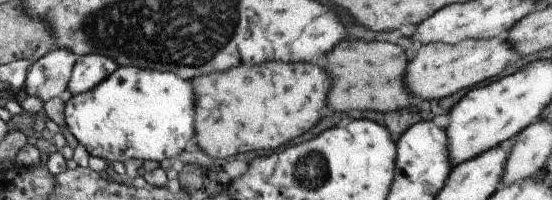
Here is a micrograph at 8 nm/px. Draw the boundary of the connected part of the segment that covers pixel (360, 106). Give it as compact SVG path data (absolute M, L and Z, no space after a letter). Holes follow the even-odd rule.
M362 40L338 42L338 48L330 50L324 62L326 72L330 72L330 78L334 80L328 94L328 106L332 106L336 112L378 110L378 116L392 110L400 110L404 106L411 106L416 101L403 83L408 62L404 50L396 44L382 44L382 42L376 44L376 42L362 42ZM346 68L348 68L348 76L344 76Z

